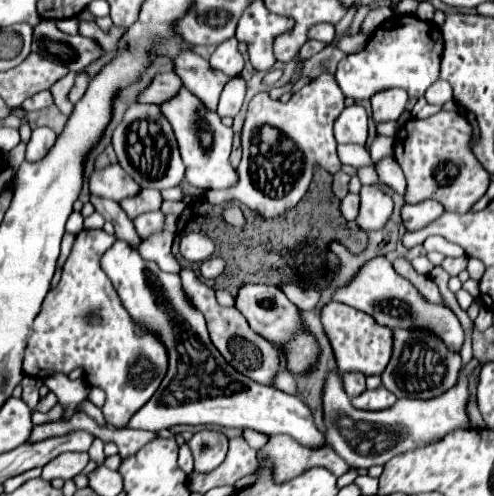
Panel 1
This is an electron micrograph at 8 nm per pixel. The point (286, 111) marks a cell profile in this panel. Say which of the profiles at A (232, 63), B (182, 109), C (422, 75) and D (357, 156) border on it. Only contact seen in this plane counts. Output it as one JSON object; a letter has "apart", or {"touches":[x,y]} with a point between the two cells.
{"A":"apart","B":{"touches":[228,186]},"C":{"touches":[338,85]},"D":{"touches":[338,155]}}

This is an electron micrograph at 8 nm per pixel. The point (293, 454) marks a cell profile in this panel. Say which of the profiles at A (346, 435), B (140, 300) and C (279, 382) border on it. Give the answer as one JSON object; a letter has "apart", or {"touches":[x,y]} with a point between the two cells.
{"A":{"touches":[339,455]},"B":{"touches":[297,440]},"C":"apart"}

